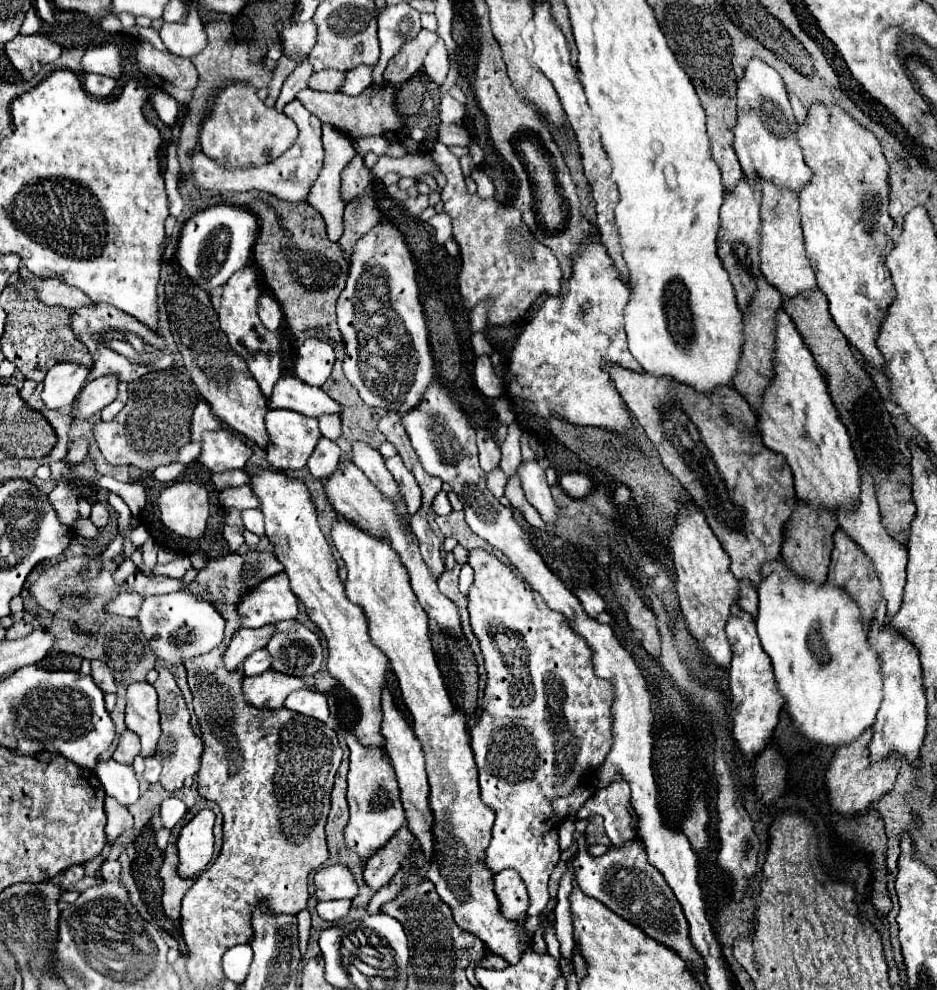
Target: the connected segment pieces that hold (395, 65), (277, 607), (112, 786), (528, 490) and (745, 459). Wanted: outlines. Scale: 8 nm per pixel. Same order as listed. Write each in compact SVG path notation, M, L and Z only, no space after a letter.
M421 30L413 40L405 42L401 50L389 60L389 66L383 74L385 84L397 86L407 82L419 70L429 46L433 46L435 42L437 42L437 34L429 30Z
M285 572L263 580L253 592L243 596L239 616L243 628L261 628L281 620L293 620L299 612L299 598L289 588Z
M113 758L99 760L95 766L95 774L101 780L107 796L117 798L123 806L131 806L137 802L139 784L131 766L115 762Z
M523 462L517 468L517 474L521 478L523 490L531 506L541 514L545 524L555 524L559 520L559 506L555 504L549 484L545 480L545 470L539 462Z
M605 366L613 386L621 394L625 406L631 410L635 420L643 426L647 438L657 448L663 466L681 482L691 494L695 504L705 512L705 520L713 534L719 538L725 552L731 556L731 572L737 580L749 578L755 586L761 582L759 568L763 562L775 558L781 552L783 528L791 518L791 500L795 498L793 476L783 456L767 450L757 430L757 416L749 404L735 392L733 386L723 388L717 394L699 394L683 384L671 384L663 378L655 378L647 372L637 374L619 366Z

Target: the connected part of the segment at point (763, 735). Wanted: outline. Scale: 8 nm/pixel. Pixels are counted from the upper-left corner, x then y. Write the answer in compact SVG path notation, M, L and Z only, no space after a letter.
M735 604L731 608L725 630L727 630L727 638L733 648L733 660L729 668L729 688L731 688L731 698L733 698L733 710L731 710L733 738L737 740L745 758L753 758L765 748L765 744L769 742L773 734L773 728L777 726L783 698L777 692L777 682L773 678L773 666L759 642L755 620L751 618L751 614L741 610Z

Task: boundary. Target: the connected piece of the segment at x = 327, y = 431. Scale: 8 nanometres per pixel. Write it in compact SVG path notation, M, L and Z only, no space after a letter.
M325 414L319 418L319 430L325 438L337 440L341 436L341 418L337 414Z

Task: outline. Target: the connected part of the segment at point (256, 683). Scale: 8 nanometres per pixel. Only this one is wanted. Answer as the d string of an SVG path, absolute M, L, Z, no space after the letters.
M267 670L259 676L249 676L243 682L245 700L257 708L281 708L285 698L297 688L311 688L303 678L289 676L277 670Z

